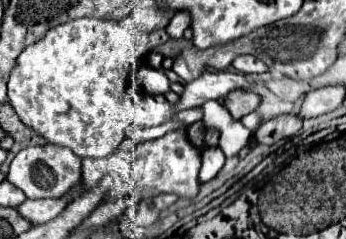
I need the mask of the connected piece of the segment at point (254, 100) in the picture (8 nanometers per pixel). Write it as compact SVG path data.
M234 90L224 98L224 108L232 114L234 120L240 120L244 114L250 114L258 108L260 96L250 90Z

